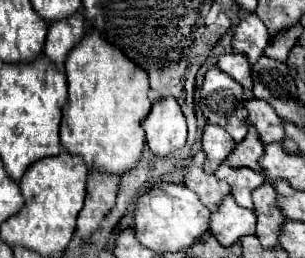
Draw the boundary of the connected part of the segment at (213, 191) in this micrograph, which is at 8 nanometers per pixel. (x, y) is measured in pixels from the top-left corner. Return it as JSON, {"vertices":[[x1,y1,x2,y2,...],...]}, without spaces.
{"vertices":[[198,151,194,161,186,165,186,187,192,189,210,211,214,211,218,209,222,197,230,195,230,185,226,185,226,181,218,181,214,175,206,175,202,169,204,161,204,151]]}

